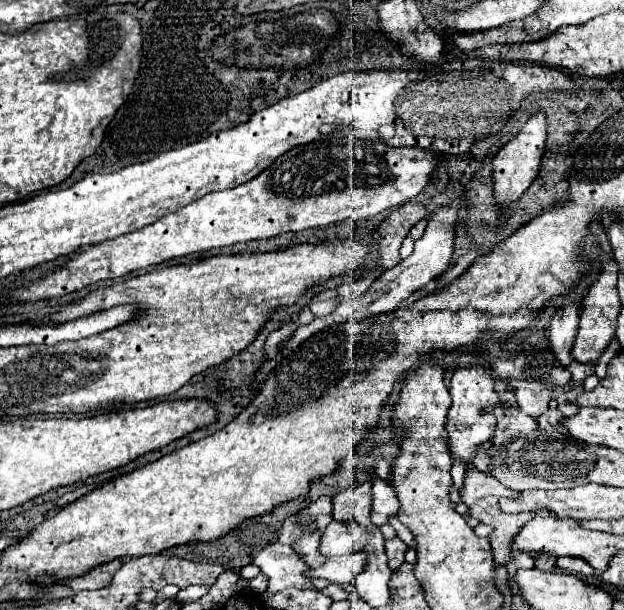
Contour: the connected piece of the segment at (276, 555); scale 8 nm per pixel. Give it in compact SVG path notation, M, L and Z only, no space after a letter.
M271 543L253 555L253 563L269 577L269 593L277 593L287 587L315 589L311 579L305 575L309 565L289 545Z

